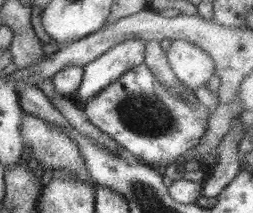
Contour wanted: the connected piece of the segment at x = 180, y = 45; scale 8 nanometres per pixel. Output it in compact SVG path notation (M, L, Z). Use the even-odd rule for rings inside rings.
M172 41L166 54L175 76L189 89L195 90L207 85L209 78L216 74L215 62L211 56L192 42Z

